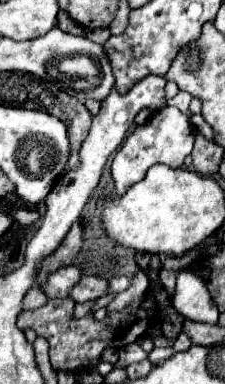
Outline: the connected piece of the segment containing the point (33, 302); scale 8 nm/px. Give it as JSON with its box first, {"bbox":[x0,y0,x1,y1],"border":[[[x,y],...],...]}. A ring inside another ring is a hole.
{"bbox":[25,288,47,308],"border":[[[35,288],[33,292],[29,292],[25,296],[25,308],[39,308],[45,302],[47,302],[47,294],[43,294],[43,290],[39,290],[39,288]]]}

